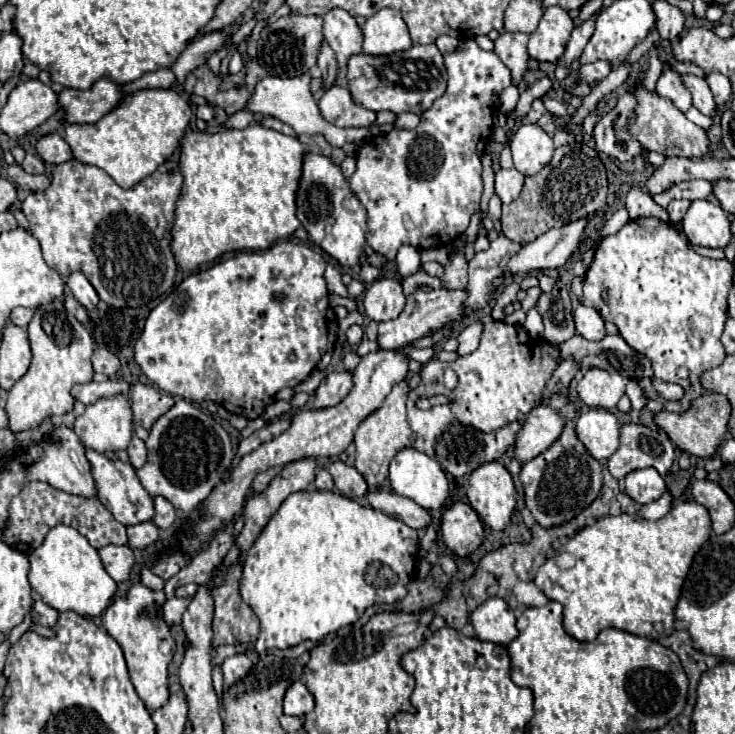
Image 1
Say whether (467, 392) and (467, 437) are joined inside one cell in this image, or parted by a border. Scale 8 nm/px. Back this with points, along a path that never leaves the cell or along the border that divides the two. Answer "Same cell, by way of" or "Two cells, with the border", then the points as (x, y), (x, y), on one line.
Two cells, with the border (440, 437), (441, 433), (444, 433), (449, 428), (449, 425), (454, 424), (469, 426), (475, 428), (476, 430), (479, 430), (480, 432), (495, 430)

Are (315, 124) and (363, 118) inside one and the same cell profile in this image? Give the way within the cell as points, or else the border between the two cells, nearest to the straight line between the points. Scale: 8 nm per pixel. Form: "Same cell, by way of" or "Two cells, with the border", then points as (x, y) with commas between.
Two cells, with the border (317, 98), (318, 108), (320, 109), (321, 115), (328, 122), (331, 122), (332, 124), (339, 126), (340, 128), (352, 127), (370, 129)

